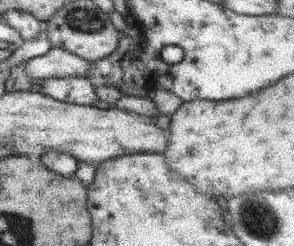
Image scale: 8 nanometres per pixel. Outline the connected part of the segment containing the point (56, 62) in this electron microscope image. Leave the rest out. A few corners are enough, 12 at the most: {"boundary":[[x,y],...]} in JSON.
{"boundary":[[50,48],[25,61],[25,75],[83,78],[93,62]]}

